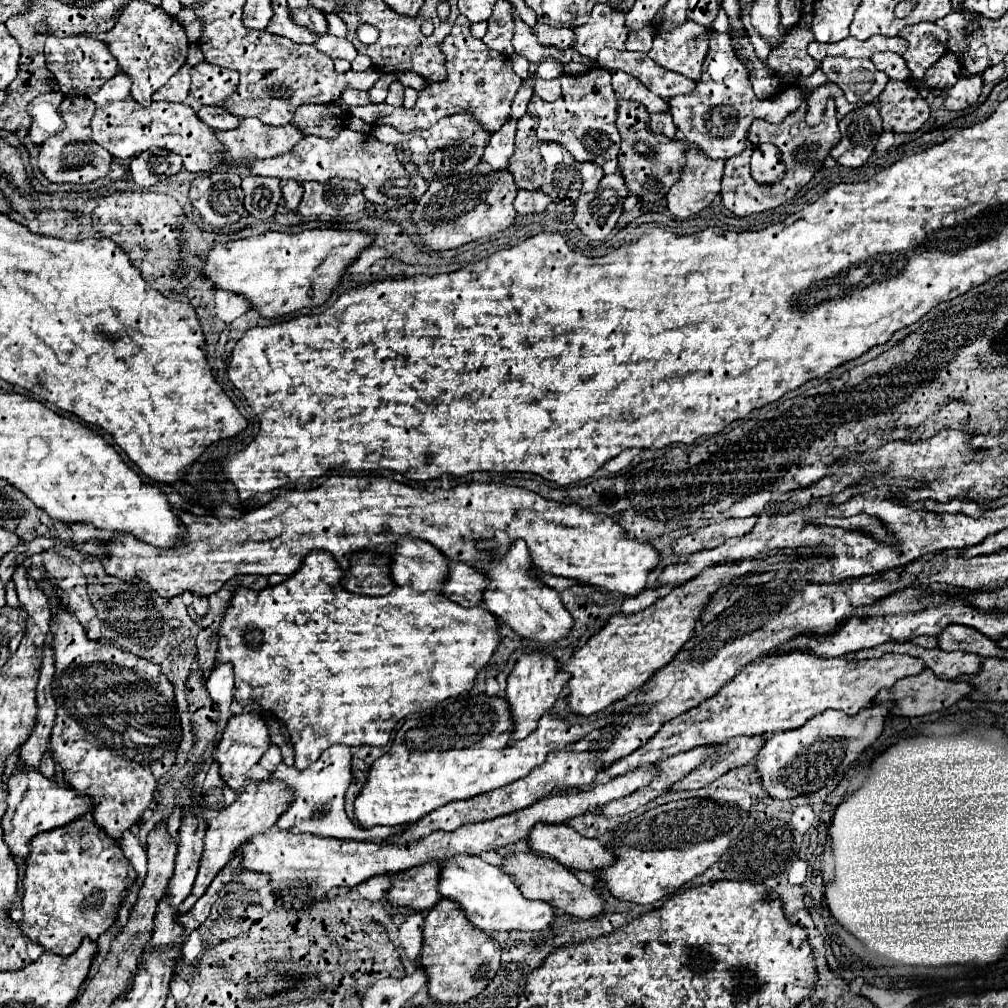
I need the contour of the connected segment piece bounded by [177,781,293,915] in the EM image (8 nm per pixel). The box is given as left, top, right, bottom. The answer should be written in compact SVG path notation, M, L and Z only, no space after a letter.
M261 781L261 783L251 783L245 787L245 791L241 793L241 797L237 797L233 801L233 805L221 809L215 817L211 817L207 821L207 831L205 831L205 849L201 855L201 863L199 863L199 873L195 879L195 885L189 893L189 897L181 903L181 907L177 909L177 915L183 915L187 911L191 911L191 907L199 901L199 897L207 891L209 883L213 881L213 877L229 863L229 859L237 853L237 849L241 847L241 843L249 841L253 835L265 833L271 825L275 825L275 821L279 819L281 811L285 811L289 807L289 799L293 799L291 791L283 785L283 783L273 783L273 781Z

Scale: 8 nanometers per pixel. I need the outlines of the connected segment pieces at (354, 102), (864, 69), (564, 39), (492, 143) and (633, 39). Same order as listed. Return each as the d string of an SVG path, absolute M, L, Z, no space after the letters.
M348 89L345 90L341 98L343 101L351 106L358 106L358 105L367 105L370 104L370 97L367 91L360 91L356 89Z
M825 57L821 61L821 71L829 81L837 83L845 99L871 103L885 89L889 77L875 69L871 59L847 59L847 57Z
M535 23L533 35L537 37L539 43L551 45L559 51L573 47L573 29L569 29L569 27L549 27L543 23Z
M509 119L501 131L493 133L487 147L485 147L485 153L483 153L483 161L489 163L495 171L501 171L501 169L507 169L509 167L509 157L513 155L513 137L515 137L515 125L517 125L517 119Z
M645 27L641 31L633 31L627 37L627 49L629 51L639 51L639 53L647 53L651 47L651 41L655 37L655 31L651 27Z

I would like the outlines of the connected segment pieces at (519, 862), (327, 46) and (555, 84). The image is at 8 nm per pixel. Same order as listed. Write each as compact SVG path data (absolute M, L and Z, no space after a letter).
M517 853L517 855L503 859L503 871L513 877L513 881L521 887L525 897L547 901L547 903L555 905L557 909L561 909L563 913L573 915L577 919L593 919L593 917L601 915L601 911L605 911L605 897L601 893L597 893L595 887L583 885L573 875L573 871L569 871L561 863L557 863L555 859Z
M323 35L315 41L315 47L321 53L327 53L331 59L347 59L353 61L357 57L357 49L347 39L337 39L333 35Z
M531 77L533 81L533 93L539 95L541 99L545 101L555 101L561 93L561 85L559 85L559 79L553 79L553 81L543 81L539 77Z

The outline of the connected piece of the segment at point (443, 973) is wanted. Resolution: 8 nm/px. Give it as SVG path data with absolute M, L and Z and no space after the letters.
M441 899L425 917L423 923L423 947L419 957L419 967L427 975L429 997L439 1003L465 1003L475 995L485 991L485 983L493 979L501 965L501 945L471 927L465 915L457 909L457 903Z

